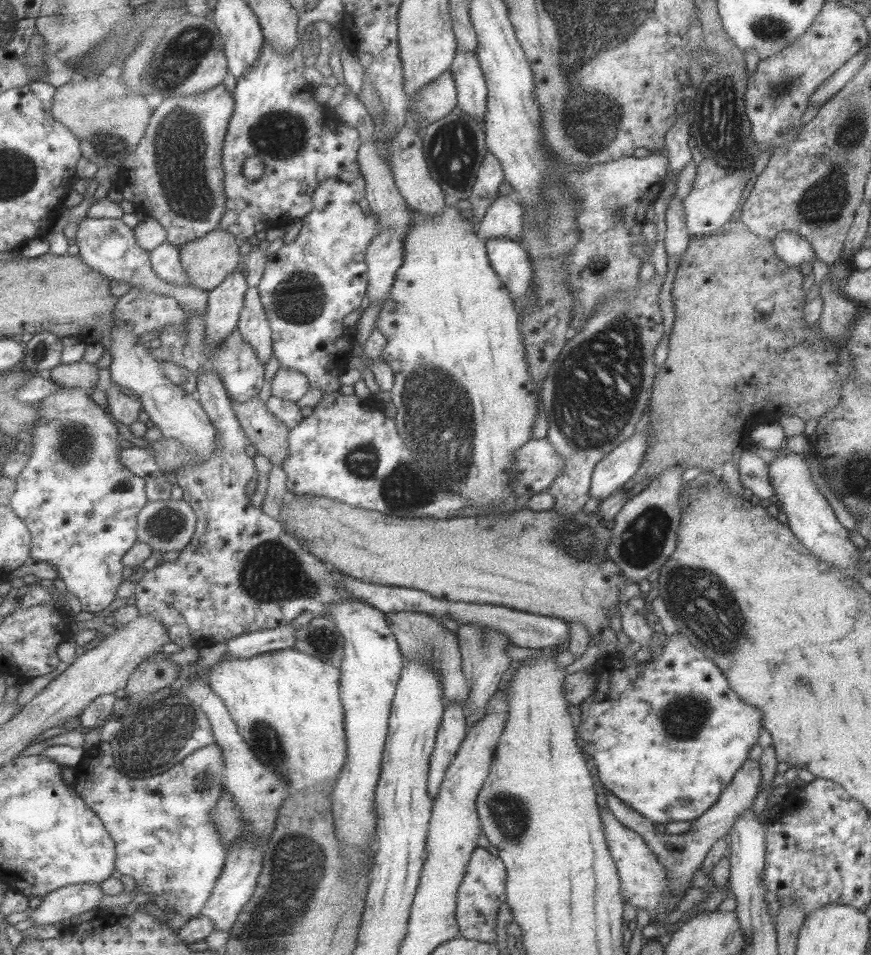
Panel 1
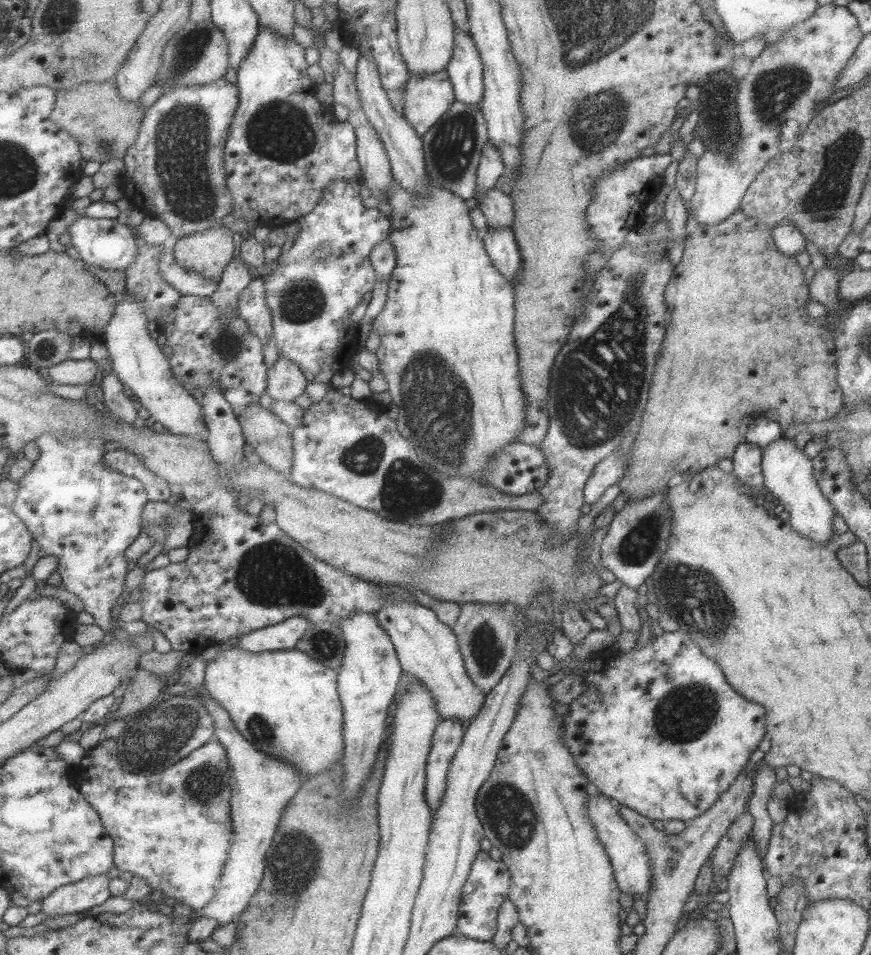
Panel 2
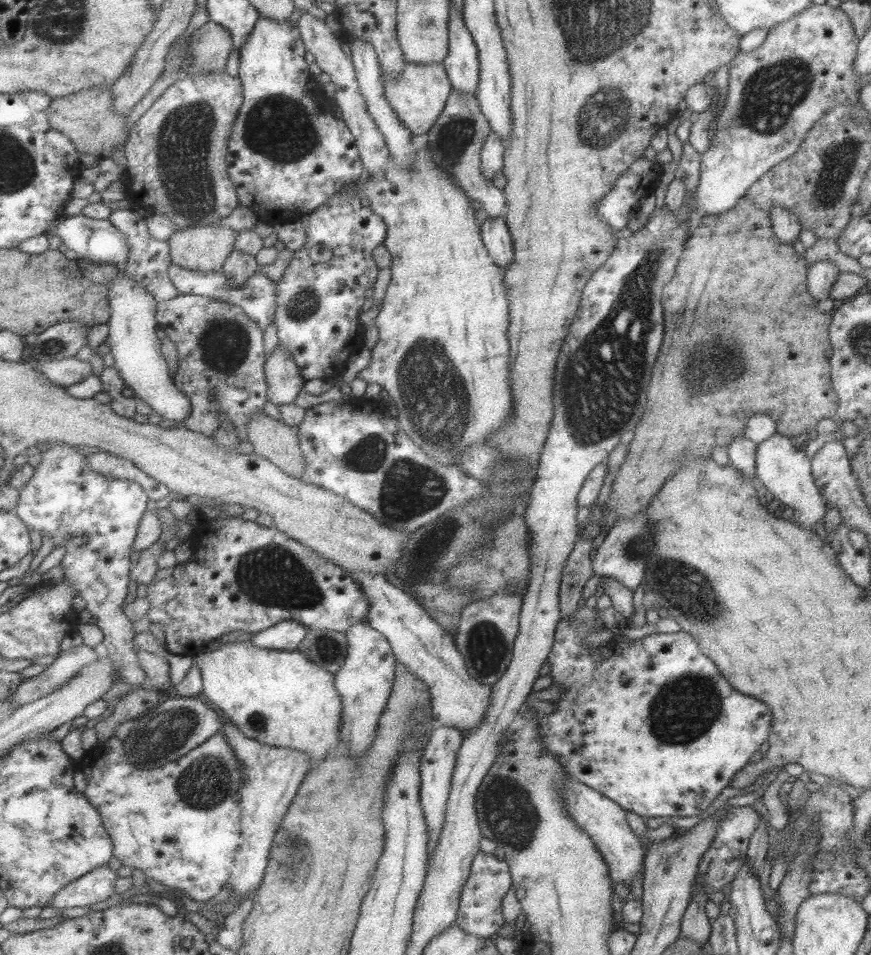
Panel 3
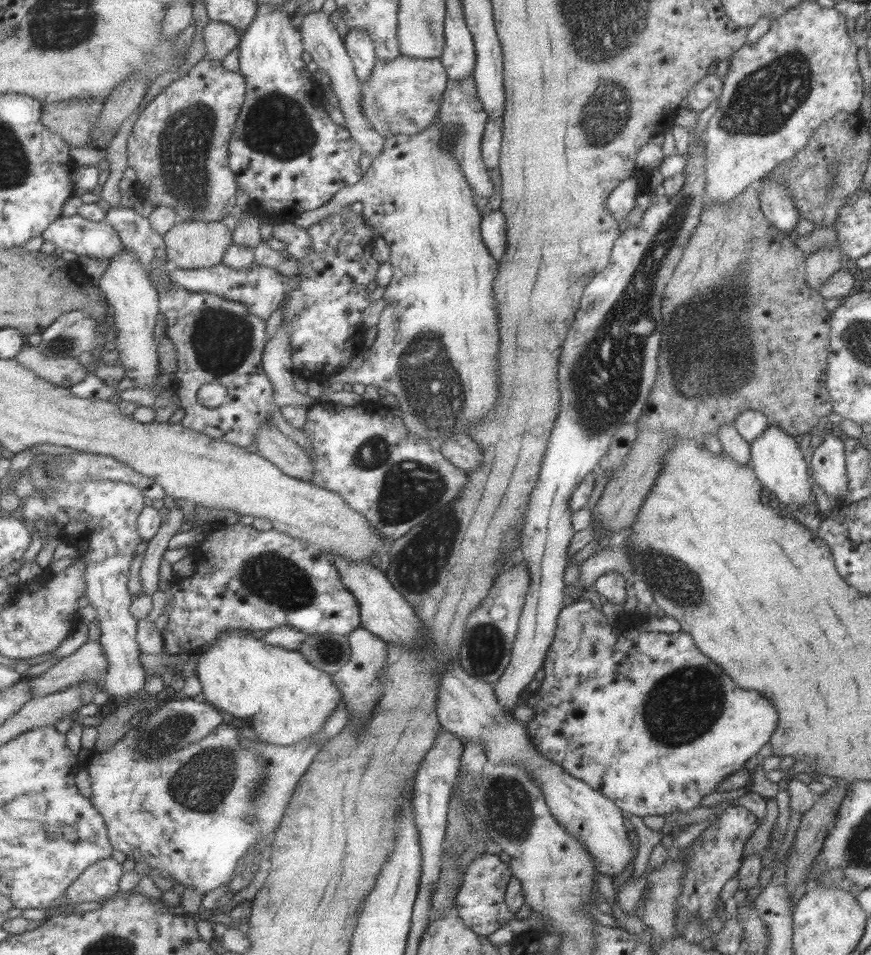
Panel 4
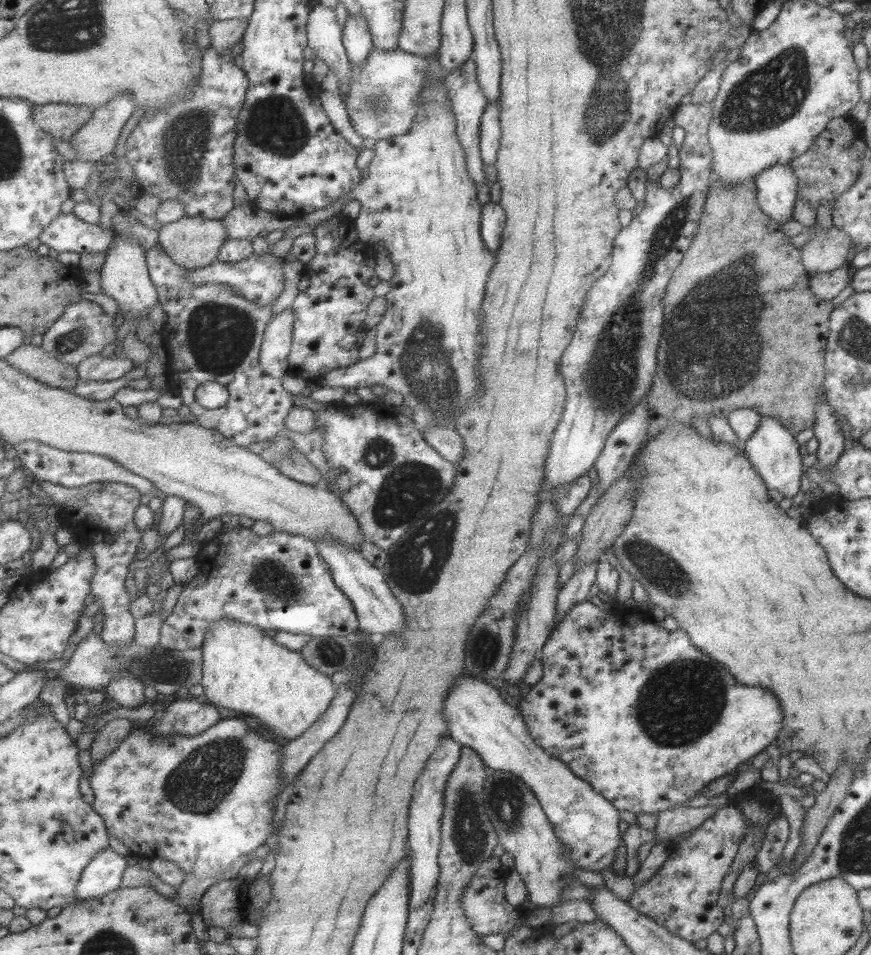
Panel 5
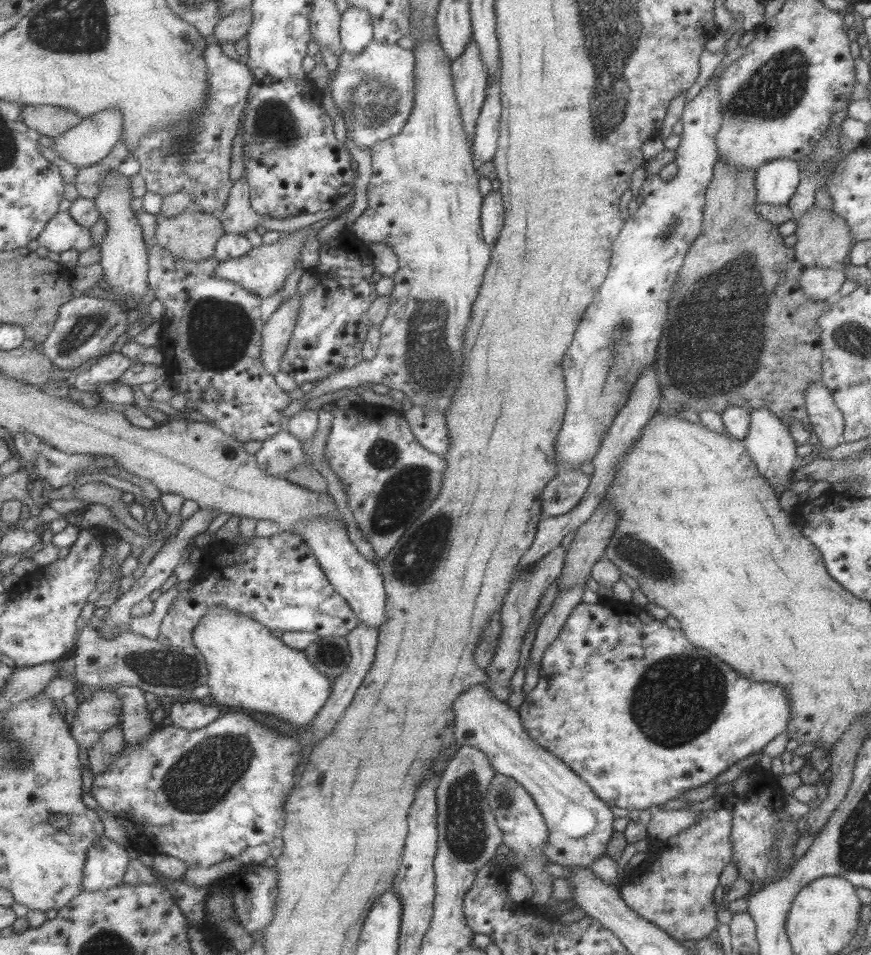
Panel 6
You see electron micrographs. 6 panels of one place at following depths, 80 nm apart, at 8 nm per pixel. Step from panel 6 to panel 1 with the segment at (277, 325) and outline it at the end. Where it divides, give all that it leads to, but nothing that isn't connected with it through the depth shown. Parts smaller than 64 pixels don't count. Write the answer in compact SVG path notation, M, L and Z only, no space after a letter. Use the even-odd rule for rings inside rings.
M281 367L272 380L273 396L297 403L310 389L310 380L303 372Z

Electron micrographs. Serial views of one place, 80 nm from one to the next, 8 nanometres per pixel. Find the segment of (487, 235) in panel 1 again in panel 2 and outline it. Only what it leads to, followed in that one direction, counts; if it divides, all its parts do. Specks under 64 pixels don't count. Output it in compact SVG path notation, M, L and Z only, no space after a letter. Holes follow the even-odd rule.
M497 188L489 190L480 198L480 210L487 218L487 226L494 229L511 227L515 222L514 199L512 195Z

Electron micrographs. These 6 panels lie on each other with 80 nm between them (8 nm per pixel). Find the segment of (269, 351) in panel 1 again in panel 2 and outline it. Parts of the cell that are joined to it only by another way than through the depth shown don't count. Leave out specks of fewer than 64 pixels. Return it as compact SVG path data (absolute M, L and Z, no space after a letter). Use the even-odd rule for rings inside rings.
M254 278L239 300L240 315L247 319L249 330L261 339L261 344L269 344L274 336L274 319L271 308L267 306L265 279Z

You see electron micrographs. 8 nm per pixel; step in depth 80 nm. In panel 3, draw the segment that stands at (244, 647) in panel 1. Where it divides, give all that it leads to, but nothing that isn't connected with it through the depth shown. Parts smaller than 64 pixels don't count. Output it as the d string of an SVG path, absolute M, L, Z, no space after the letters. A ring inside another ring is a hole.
M297 620L281 621L270 629L253 634L254 645L266 649L297 650L310 631L308 626Z

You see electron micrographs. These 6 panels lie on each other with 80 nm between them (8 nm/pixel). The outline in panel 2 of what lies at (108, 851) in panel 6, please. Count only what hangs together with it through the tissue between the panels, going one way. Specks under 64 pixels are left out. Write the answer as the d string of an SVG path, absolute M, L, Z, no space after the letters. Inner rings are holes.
M109 874L91 876L75 884L61 886L43 900L41 912L49 917L81 913L114 896L114 880Z

